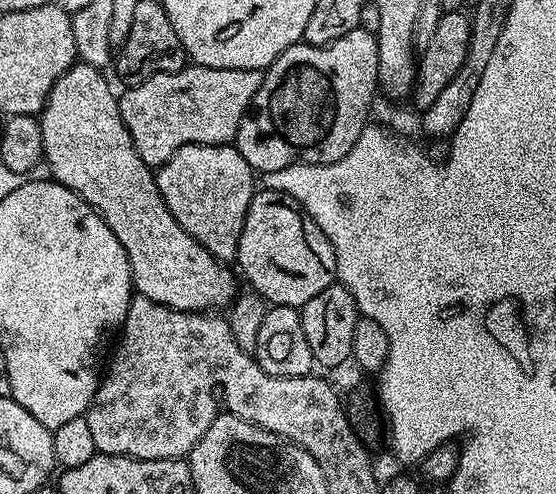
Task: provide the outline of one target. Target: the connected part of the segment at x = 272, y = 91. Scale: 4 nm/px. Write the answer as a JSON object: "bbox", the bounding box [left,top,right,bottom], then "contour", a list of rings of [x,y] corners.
{"bbox":[238,28,379,176],"contour":[[[359,28],[327,46],[297,42],[266,67],[254,103],[238,129],[240,156],[262,176],[279,173],[292,164],[339,162],[352,152],[352,144],[371,121],[374,93],[379,90],[375,35]]]}

